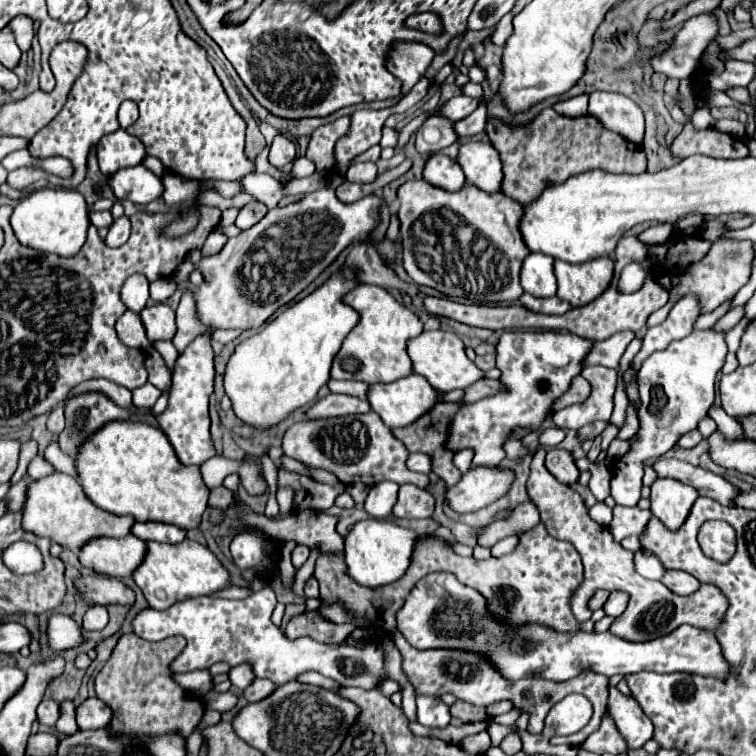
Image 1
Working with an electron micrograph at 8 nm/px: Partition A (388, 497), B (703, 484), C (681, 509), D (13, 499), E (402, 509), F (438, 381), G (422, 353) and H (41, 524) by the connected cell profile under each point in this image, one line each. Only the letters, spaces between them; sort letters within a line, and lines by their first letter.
A
B
C
D
E
F G
H

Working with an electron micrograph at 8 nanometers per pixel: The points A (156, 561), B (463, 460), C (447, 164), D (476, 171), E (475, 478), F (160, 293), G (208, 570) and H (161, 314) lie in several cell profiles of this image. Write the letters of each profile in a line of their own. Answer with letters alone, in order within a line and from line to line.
A G
B
C
D
E
F
H

